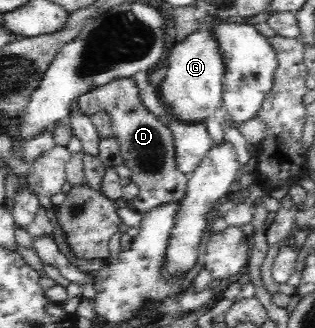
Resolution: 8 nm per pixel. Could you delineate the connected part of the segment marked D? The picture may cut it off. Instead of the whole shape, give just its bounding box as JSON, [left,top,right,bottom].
[77,78,189,215]

